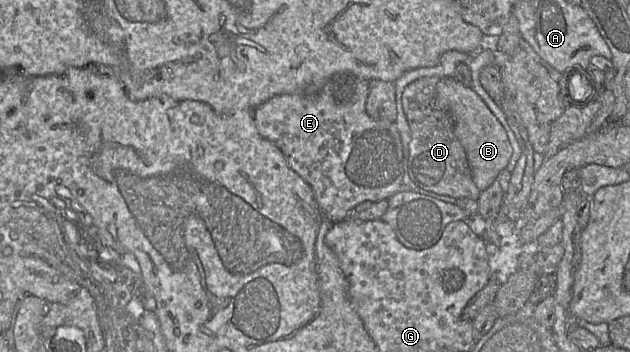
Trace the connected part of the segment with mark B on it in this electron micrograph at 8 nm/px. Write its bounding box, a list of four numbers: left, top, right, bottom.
[434,77,512,191]

